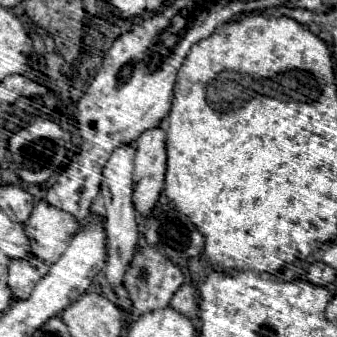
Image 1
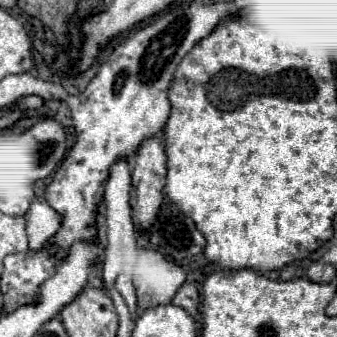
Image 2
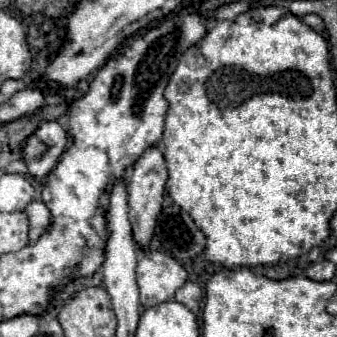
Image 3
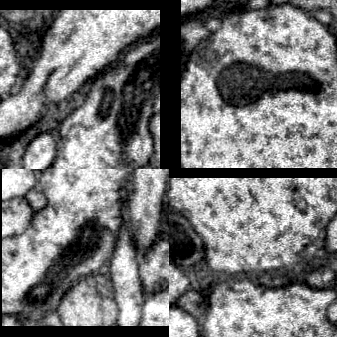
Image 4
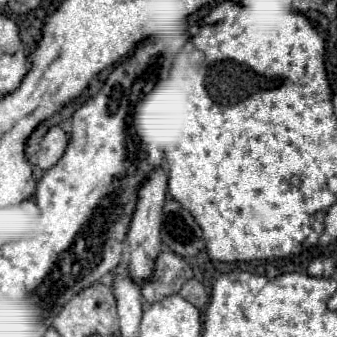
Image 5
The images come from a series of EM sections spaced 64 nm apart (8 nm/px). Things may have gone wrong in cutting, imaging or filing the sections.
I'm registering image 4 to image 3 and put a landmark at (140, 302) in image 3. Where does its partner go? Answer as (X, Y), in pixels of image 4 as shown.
(142, 291)

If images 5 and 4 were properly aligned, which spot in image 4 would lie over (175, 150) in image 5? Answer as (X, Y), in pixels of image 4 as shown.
(187, 149)

